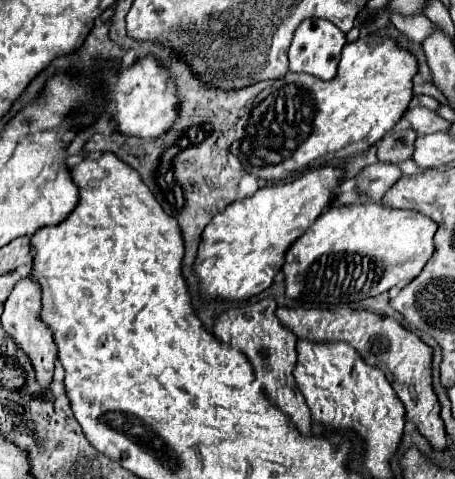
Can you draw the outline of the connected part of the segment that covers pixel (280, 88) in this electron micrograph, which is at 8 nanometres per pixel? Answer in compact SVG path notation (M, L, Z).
M367 36L347 42L343 46L345 58L339 62L339 72L333 80L325 82L311 74L293 74L275 80L265 88L253 104L249 104L239 122L235 124L235 140L231 154L235 154L241 166L265 180L281 180L283 172L295 172L307 168L317 160L337 160L365 152L371 144L379 142L403 116L405 108L413 98L413 76L417 74L417 58L401 48L397 40L389 36Z

